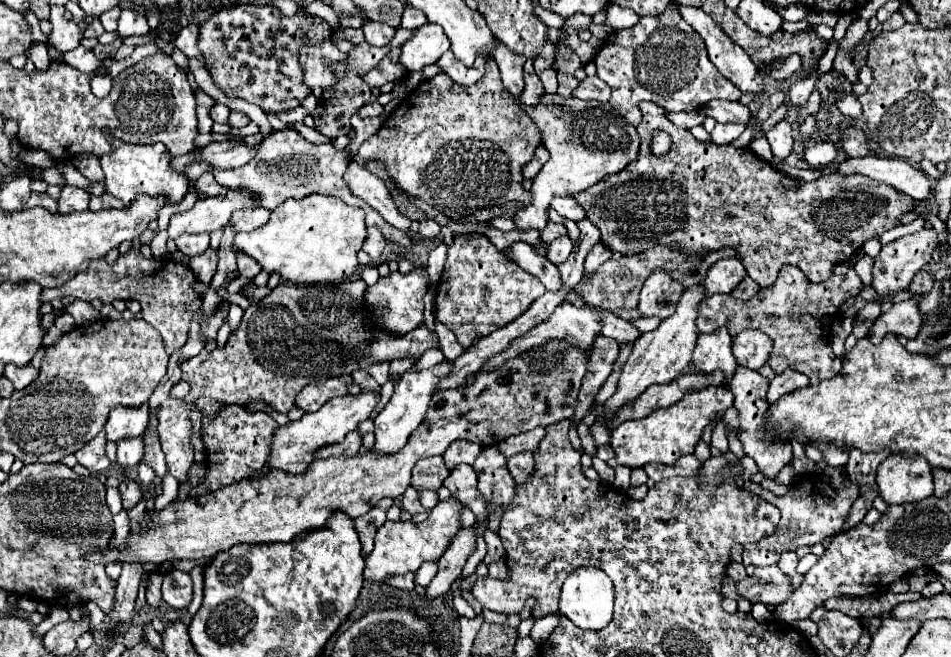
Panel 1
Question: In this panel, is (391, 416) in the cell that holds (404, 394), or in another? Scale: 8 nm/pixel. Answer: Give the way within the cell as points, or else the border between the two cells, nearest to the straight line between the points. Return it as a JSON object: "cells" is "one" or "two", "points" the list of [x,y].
{"cells":"one","points":[[399,405]]}

